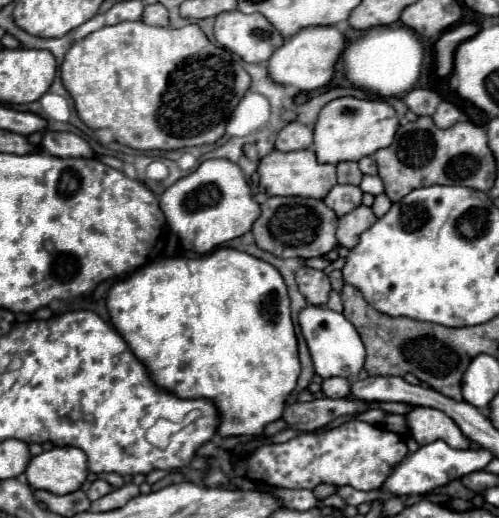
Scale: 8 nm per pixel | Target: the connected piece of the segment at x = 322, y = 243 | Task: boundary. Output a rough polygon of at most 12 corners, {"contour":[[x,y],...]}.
{"contour":[[268,197],[256,245],[282,259],[338,247],[324,201]]}

